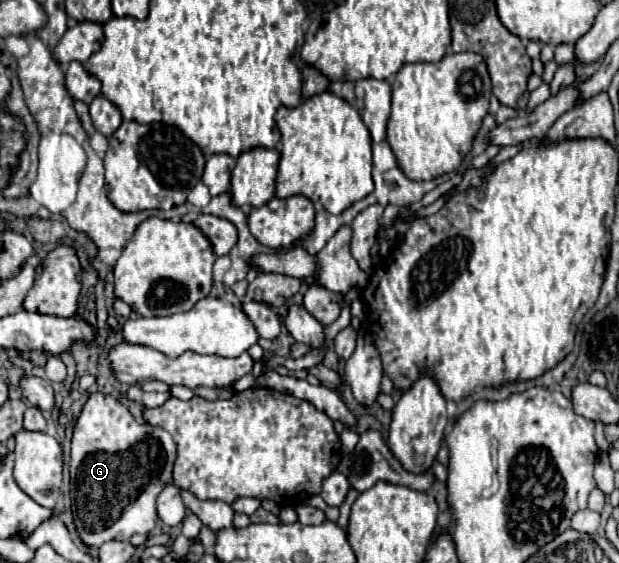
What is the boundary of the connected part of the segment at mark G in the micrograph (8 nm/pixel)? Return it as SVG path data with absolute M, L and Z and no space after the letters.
M93 393L75 423L71 445L71 511L81 541L89 547L99 547L111 539L129 541L135 533L147 535L157 523L155 497L161 493L163 485L173 481L171 471L175 457L175 441L163 427L139 423L133 419L129 409L111 395Z

